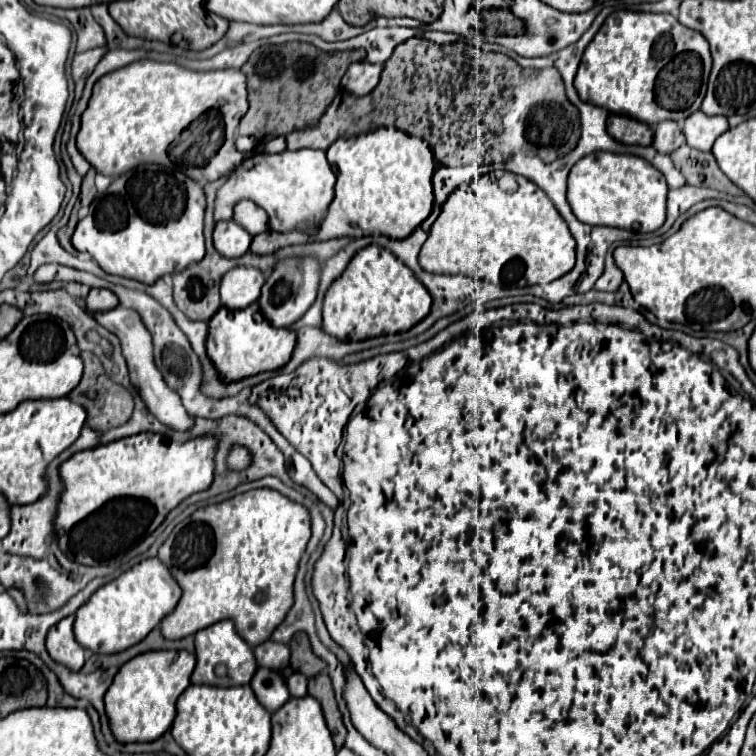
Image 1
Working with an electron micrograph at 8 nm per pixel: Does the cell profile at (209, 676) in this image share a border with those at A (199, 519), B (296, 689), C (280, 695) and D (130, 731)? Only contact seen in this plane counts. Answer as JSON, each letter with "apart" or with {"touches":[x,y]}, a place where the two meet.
{"A":{"touches":[234,627]},"B":"apart","C":{"touches":[253,675]},"D":{"touches":[194,667]}}

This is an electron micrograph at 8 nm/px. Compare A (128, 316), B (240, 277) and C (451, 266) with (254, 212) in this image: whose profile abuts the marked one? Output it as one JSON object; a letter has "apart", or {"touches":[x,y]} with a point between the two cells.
{"A":"apart","B":"apart","C":"apart"}

